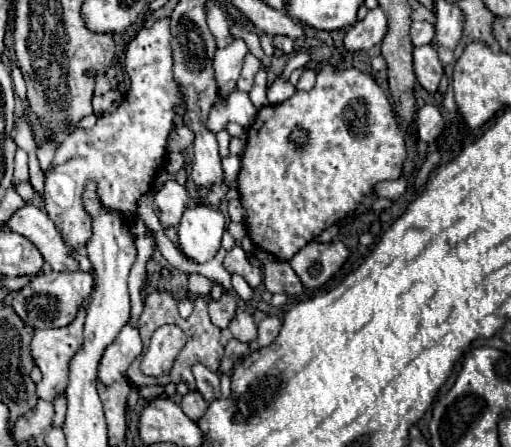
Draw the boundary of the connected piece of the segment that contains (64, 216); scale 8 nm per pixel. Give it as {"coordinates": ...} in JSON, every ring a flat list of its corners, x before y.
{"coordinates":[[159,19,151,27,145,27,137,33,137,37,129,43,125,53,125,71,129,75,129,91,123,97,121,105,115,109,115,113,103,115,97,119,97,123,91,129,77,129,71,135,63,137,51,169,45,173,45,209,47,215,53,219,53,223,61,229,65,241,69,245,83,247,91,235,91,217,81,205,81,193,85,187,85,181,95,179,99,185,99,199,107,209,113,209,127,219,135,217,137,199,151,189,151,183,155,181,155,175,159,171,159,165,165,163,167,155,167,139,173,129,173,117,175,107,183,103,181,85,175,81,173,73,173,53,171,53,171,29,169,19]]}

